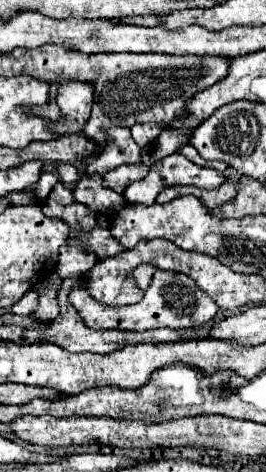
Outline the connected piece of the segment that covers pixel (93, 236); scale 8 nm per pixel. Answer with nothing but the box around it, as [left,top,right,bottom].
[78,226,122,260]

